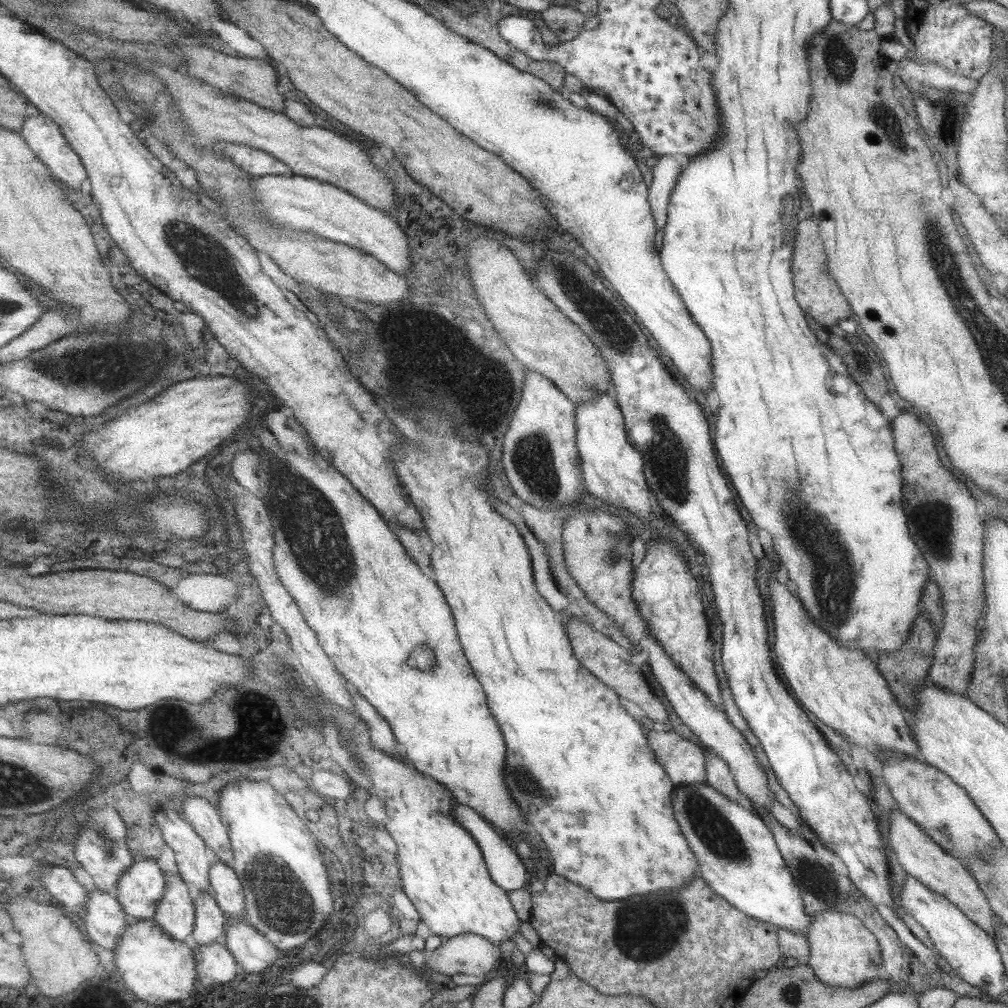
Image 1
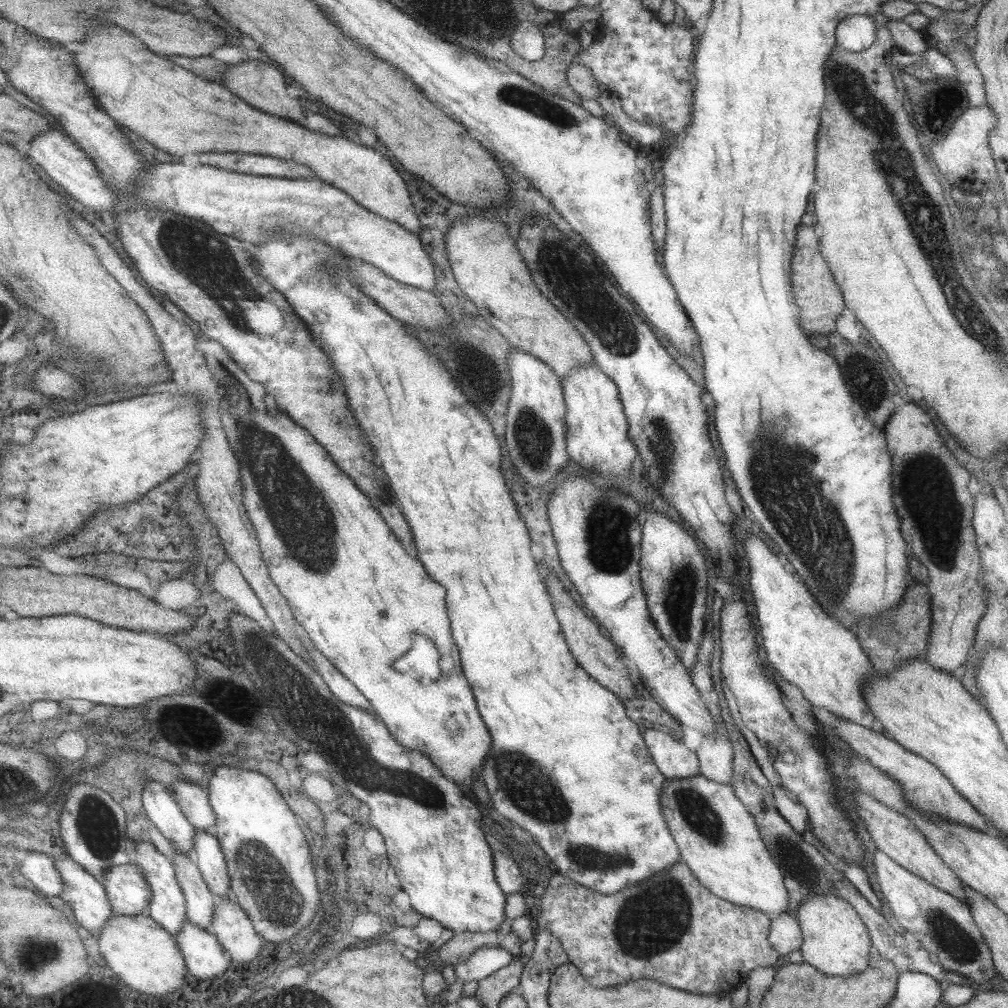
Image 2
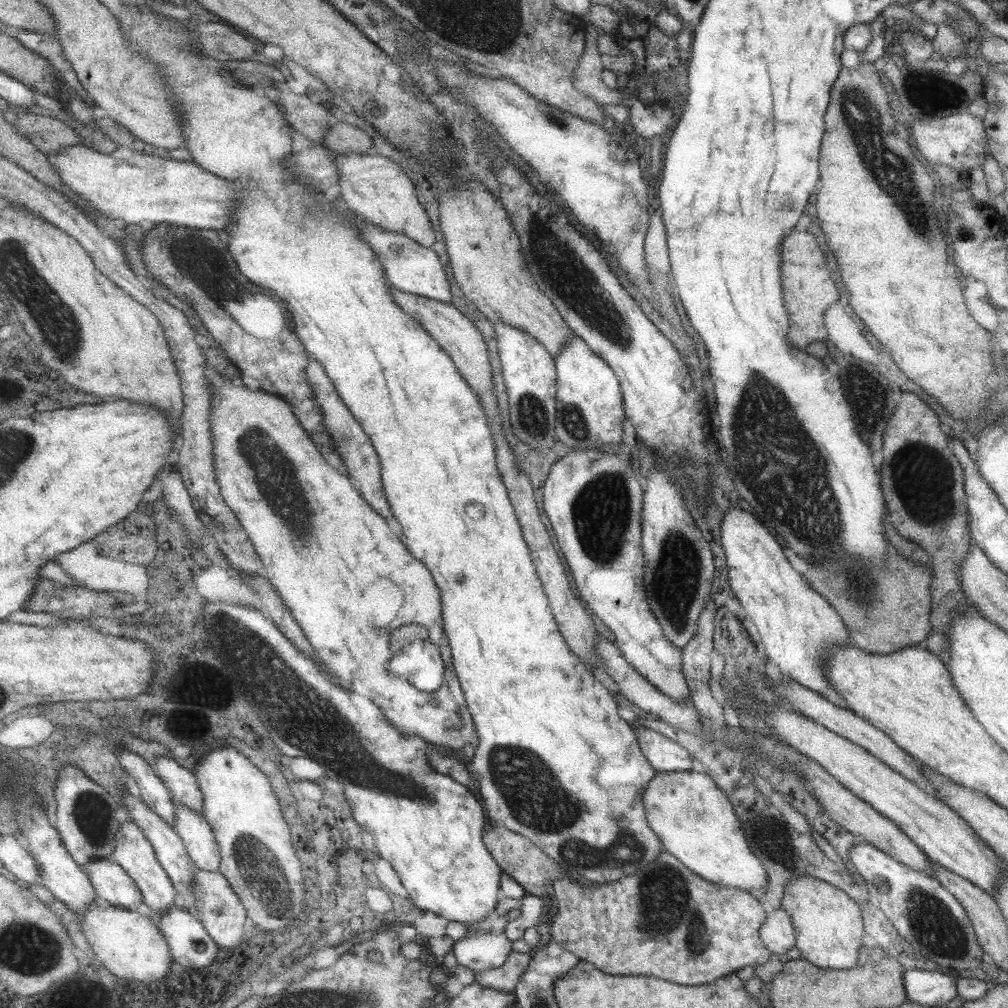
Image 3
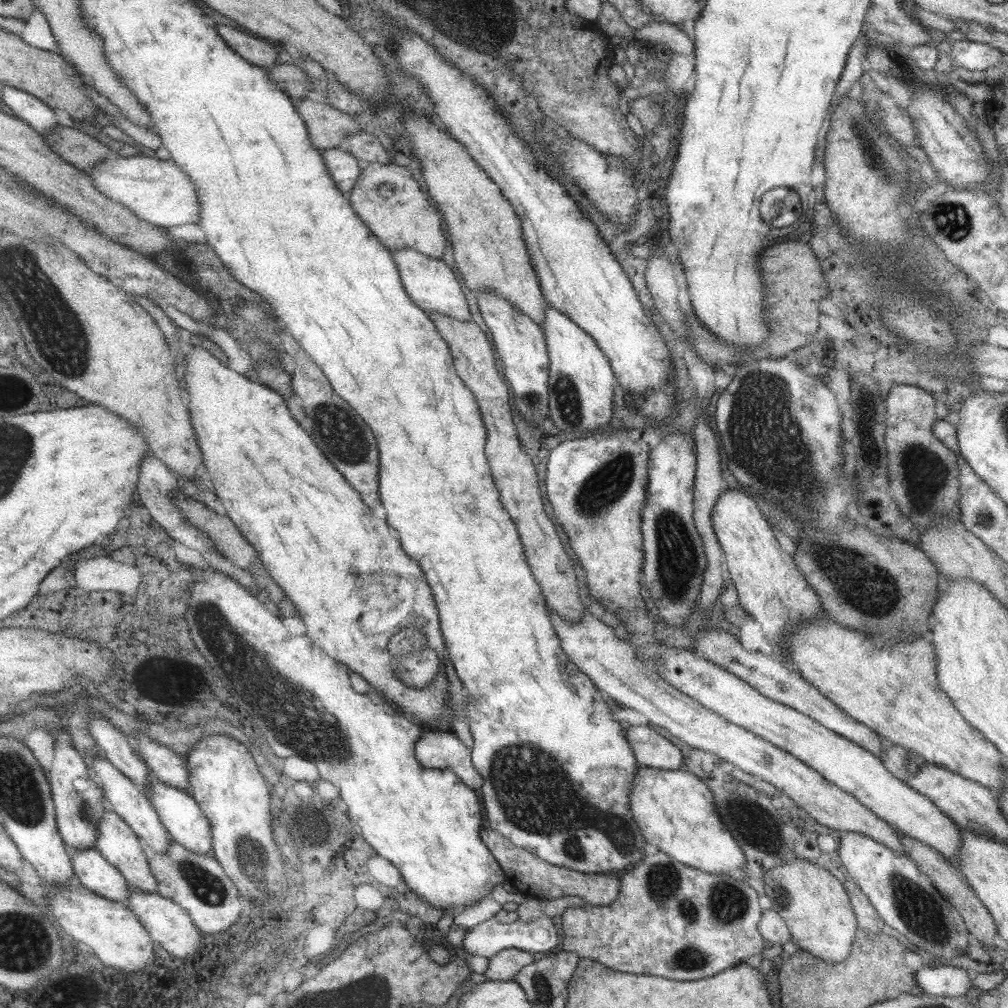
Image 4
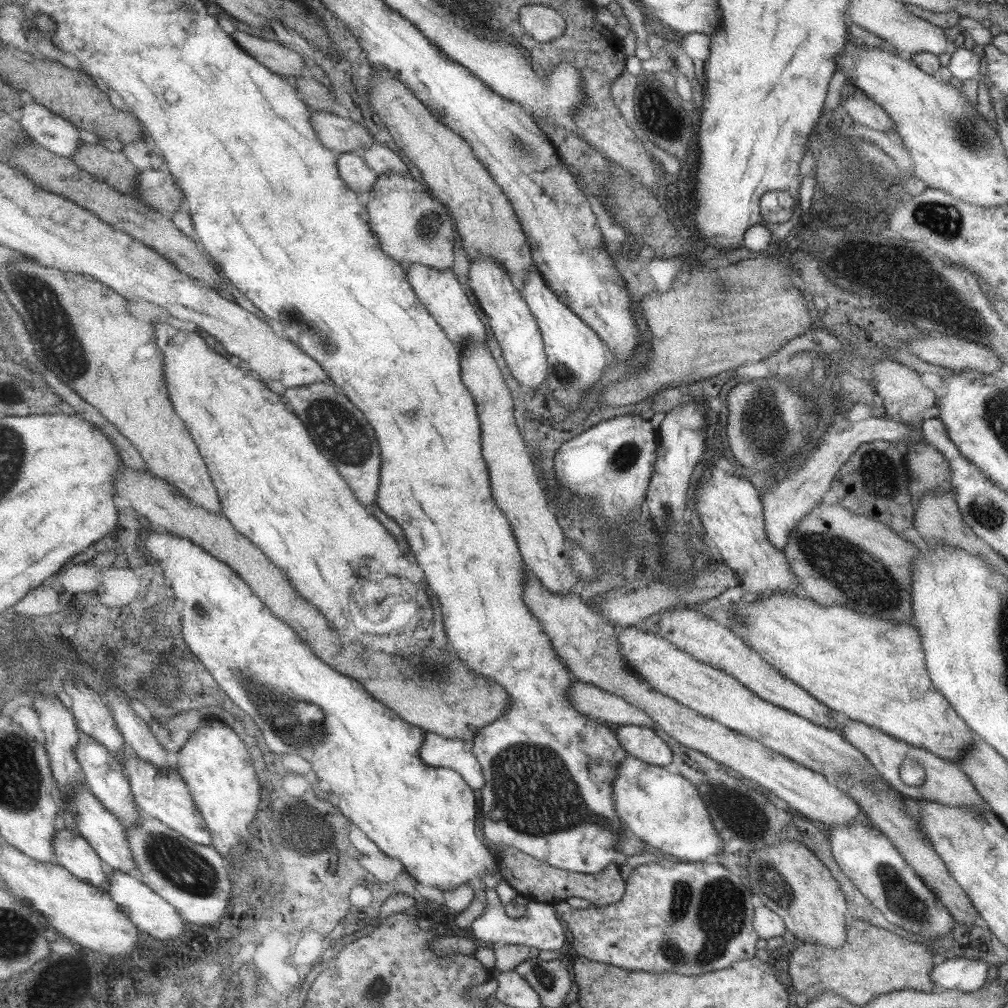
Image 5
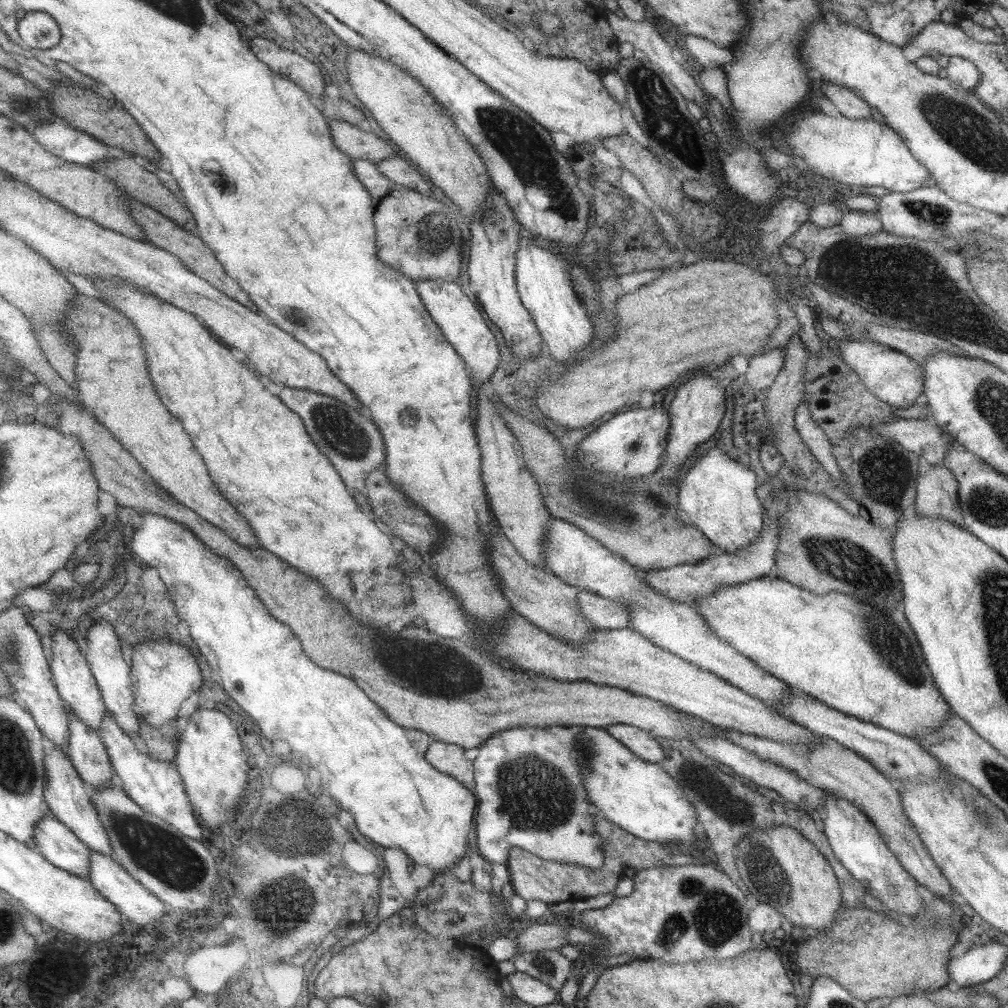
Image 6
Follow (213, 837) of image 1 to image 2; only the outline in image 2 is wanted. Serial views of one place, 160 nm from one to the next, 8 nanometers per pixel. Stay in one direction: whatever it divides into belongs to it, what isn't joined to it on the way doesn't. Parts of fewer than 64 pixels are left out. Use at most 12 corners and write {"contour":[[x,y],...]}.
{"contour":[[176,778],[173,794],[197,830],[217,833],[210,791]]}

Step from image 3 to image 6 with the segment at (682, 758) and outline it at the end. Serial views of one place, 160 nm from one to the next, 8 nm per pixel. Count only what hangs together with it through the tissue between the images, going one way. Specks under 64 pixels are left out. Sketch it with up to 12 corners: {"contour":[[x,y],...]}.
{"contour":[[629,724],[605,730],[641,760],[663,760],[661,745]]}

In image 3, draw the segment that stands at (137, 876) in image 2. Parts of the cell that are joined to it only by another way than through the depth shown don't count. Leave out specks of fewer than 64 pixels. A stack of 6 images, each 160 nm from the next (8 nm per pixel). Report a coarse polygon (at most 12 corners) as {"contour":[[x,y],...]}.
{"contour":[[98,858],[87,872],[100,898],[135,912],[142,890],[112,858]]}

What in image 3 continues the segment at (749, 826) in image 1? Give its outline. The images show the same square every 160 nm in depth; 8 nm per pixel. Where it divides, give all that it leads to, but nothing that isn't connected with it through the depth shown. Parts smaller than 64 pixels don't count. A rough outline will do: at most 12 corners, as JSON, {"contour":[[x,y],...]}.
{"contour":[[705,772],[641,793],[662,848],[717,886],[764,892],[733,805]]}

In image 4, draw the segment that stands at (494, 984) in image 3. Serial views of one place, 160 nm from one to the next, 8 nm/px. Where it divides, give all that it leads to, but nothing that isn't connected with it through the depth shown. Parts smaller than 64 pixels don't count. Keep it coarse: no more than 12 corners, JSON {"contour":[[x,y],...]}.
{"contour":[[504,948],[488,958],[487,981],[511,980],[532,953]]}

